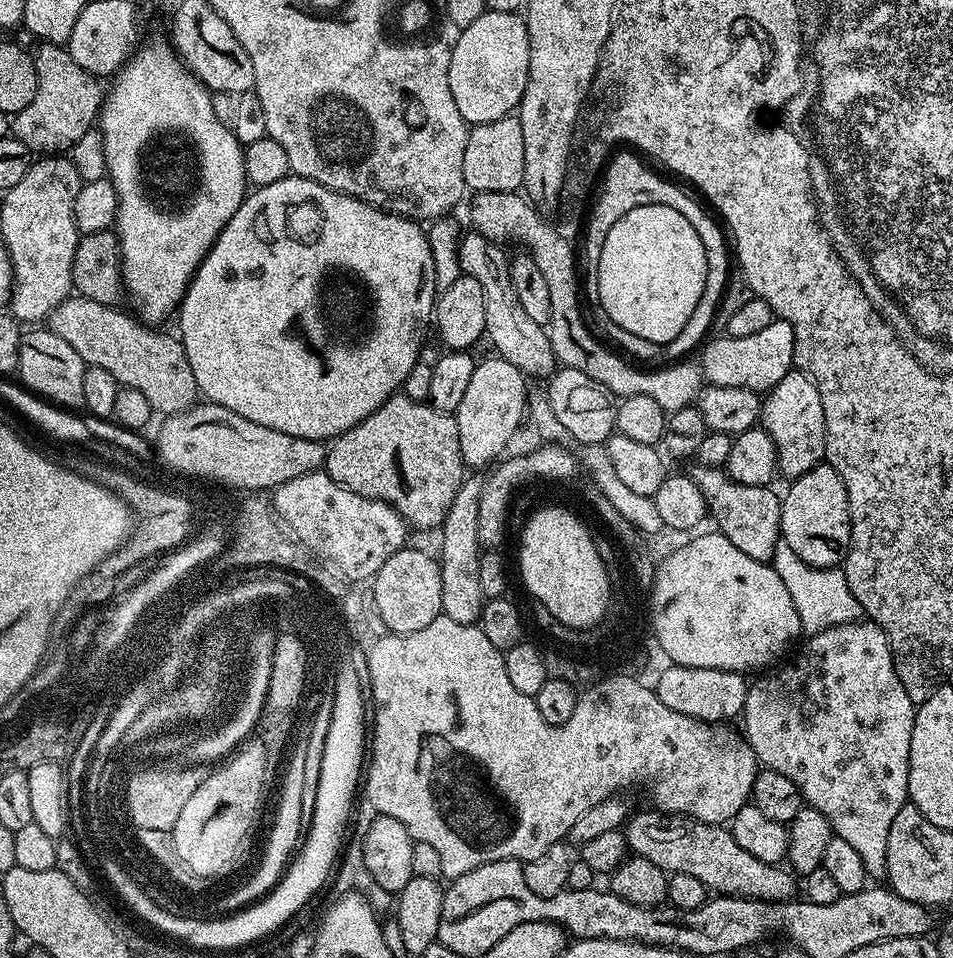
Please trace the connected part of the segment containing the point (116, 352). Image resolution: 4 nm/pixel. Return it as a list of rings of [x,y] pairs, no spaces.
[[[73,294],[53,310],[46,324],[51,332],[58,334],[58,338],[70,342],[70,346],[74,346],[74,350],[78,350],[78,358],[82,358],[85,365],[102,366],[102,370],[114,374],[114,378],[120,383],[121,388],[141,392],[146,397],[146,402],[150,402],[153,413],[160,415],[161,412],[161,417],[167,418],[176,416],[192,407],[197,403],[198,389],[194,370],[190,370],[190,358],[186,358],[183,344],[173,333],[171,336],[168,332],[156,332],[160,330],[147,326],[139,319],[131,320],[126,313],[119,312],[120,310],[119,307],[111,304],[94,302],[85,296]]]

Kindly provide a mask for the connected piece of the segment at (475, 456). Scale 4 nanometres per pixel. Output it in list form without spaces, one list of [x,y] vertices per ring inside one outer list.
[[[498,355],[489,356],[489,360],[481,359],[474,374],[470,374],[466,395],[463,396],[462,402],[458,402],[454,413],[460,453],[465,465],[472,470],[484,467],[487,469],[495,465],[509,451],[508,443],[511,442],[512,435],[519,430],[520,419],[525,419],[526,401],[529,399],[528,388],[524,385],[526,377],[518,370],[518,366],[510,366],[510,362]]]

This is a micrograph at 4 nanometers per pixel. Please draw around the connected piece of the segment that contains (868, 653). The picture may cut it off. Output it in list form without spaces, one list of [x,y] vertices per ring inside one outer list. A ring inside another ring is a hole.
[[[861,618],[853,624],[839,624],[833,628],[822,630],[818,634],[808,636],[805,644],[801,646],[800,653],[781,670],[780,673],[772,672],[761,680],[752,680],[748,685],[746,702],[742,713],[744,720],[743,735],[748,745],[754,750],[757,761],[764,768],[778,770],[778,774],[786,774],[794,786],[798,786],[803,803],[807,807],[818,810],[830,822],[832,831],[838,838],[843,838],[849,846],[858,850],[858,858],[862,858],[862,866],[866,866],[869,877],[873,881],[880,882],[888,875],[886,866],[886,841],[890,838],[890,822],[898,815],[898,810],[909,803],[908,775],[910,774],[910,734],[914,730],[914,718],[917,705],[913,704],[910,694],[906,694],[906,686],[898,678],[892,661],[892,651],[888,645],[888,639],[877,624],[867,618]]]

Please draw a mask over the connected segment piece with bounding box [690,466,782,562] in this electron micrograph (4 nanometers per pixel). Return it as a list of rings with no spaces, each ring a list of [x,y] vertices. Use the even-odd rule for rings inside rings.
[[[696,466],[690,472],[693,482],[702,490],[706,498],[708,516],[716,519],[715,527],[719,533],[738,546],[749,558],[771,561],[774,550],[782,543],[780,534],[780,501],[768,486],[742,486],[728,476],[724,468]]]

